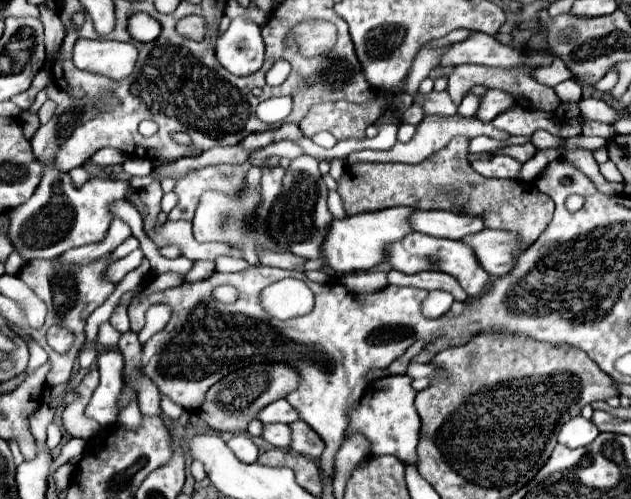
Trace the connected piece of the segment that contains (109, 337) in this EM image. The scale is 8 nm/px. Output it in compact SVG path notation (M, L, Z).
M105 323L105 325L101 325L101 329L99 329L99 339L97 339L97 341L99 341L99 345L101 345L103 349L115 349L119 337L121 337L121 333L115 331L109 323Z

